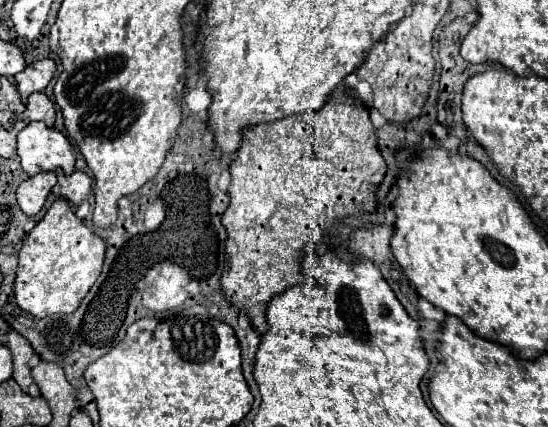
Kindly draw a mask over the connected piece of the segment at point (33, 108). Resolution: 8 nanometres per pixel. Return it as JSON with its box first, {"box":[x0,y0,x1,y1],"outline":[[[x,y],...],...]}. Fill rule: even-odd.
{"box":[19,92,55,126],"outline":[[[35,92],[35,94],[29,96],[25,112],[19,114],[19,120],[27,120],[27,124],[35,122],[35,120],[43,120],[47,126],[53,126],[55,104],[43,92]]]}

